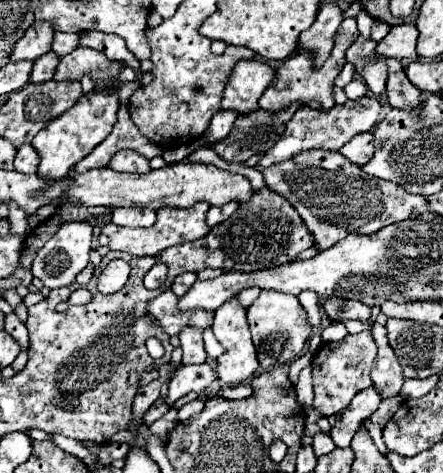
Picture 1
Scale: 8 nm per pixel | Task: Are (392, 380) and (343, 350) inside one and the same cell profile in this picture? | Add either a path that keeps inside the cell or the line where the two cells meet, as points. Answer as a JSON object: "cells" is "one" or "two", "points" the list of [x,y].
{"cells":"two","points":[[370,330],[371,335],[373,336],[373,339],[375,340],[375,343],[378,347],[376,359],[374,360],[370,372],[372,384]]}

